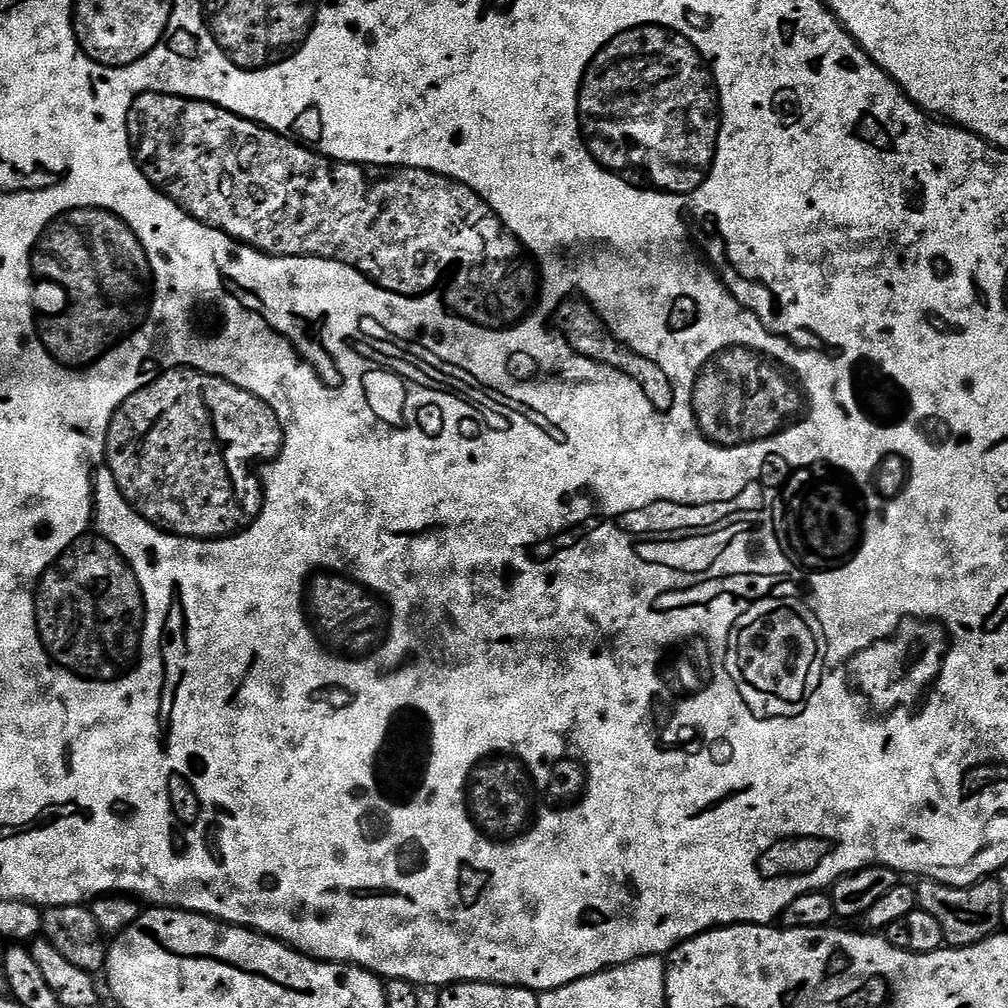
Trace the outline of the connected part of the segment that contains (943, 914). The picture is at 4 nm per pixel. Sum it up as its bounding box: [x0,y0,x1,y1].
[915,878,1006,948]

